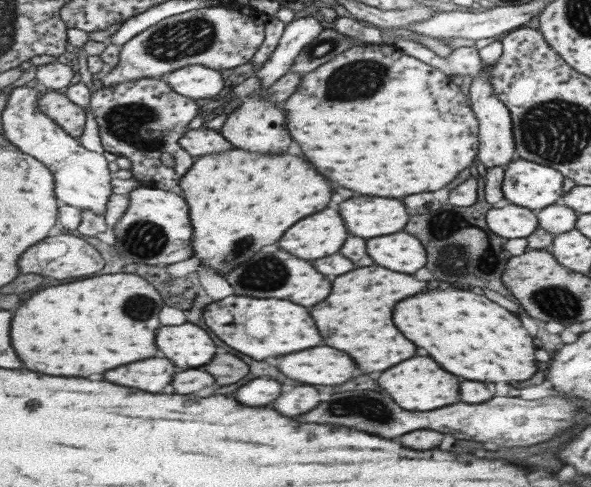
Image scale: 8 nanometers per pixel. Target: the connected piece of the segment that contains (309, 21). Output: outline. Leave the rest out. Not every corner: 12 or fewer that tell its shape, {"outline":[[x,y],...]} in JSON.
{"outline":[[312,16],[286,24],[278,48],[256,72],[259,91],[290,73],[306,45],[322,34]]}

